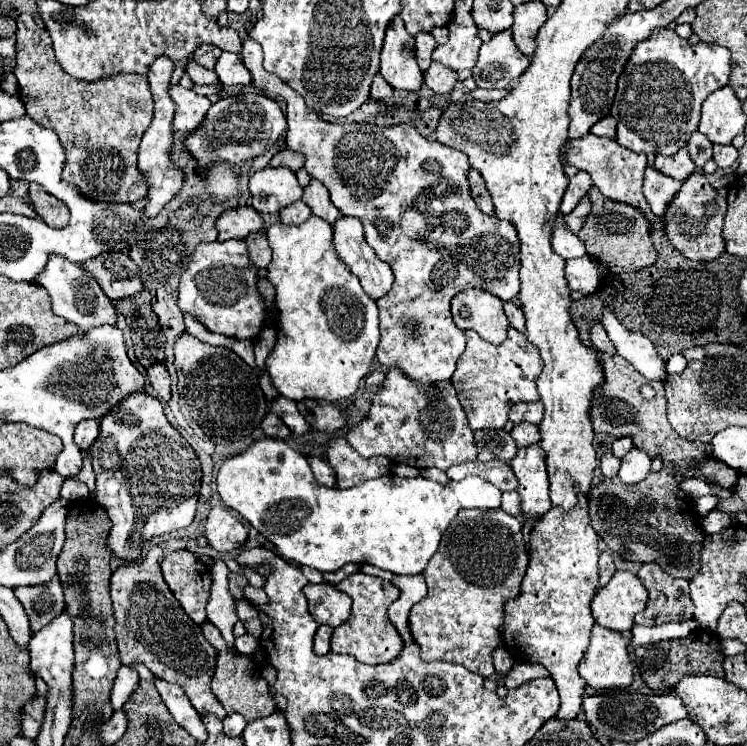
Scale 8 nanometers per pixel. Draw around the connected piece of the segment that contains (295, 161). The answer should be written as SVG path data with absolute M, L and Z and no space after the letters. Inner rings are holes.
M281 149L279 153L273 155L269 165L271 167L287 167L287 169L297 173L305 165L305 157L303 157L303 153L297 153L297 151L291 151L291 149Z

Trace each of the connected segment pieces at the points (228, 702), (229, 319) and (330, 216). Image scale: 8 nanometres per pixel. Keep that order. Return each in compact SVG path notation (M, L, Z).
M205 621L201 625L201 631L203 631L205 639L217 649L217 663L215 663L217 667L215 667L215 673L211 679L211 691L219 699L219 703L225 707L227 715L241 713L247 721L255 721L259 717L267 717L267 715L275 713L277 705L275 705L273 695L269 693L267 681L261 675L261 667L255 665L255 661L251 657L239 655L233 647L229 647L213 623Z
M245 241L201 243L195 247L191 263L181 277L177 305L183 313L199 319L211 333L255 343L265 321L265 301L257 289L257 281L257 269L249 261Z
M311 179L309 187L303 189L303 201L309 205L313 215L321 217L323 221L327 221L331 225L341 217L339 209L329 201L329 193L327 193L325 185L321 185L317 179Z

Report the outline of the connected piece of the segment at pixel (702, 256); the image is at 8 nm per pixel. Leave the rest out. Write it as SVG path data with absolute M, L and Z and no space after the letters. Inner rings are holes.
M693 173L683 183L683 187L675 195L675 199L669 203L667 215L663 217L667 239L687 259L711 261L711 259L719 257L725 251L725 241L721 237L725 211L727 211L727 201L721 195L715 193L715 189L709 185L709 181L703 175Z

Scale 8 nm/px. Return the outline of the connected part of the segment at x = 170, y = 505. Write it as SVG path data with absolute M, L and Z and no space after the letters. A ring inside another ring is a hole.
M143 391L133 393L101 419L101 435L91 447L91 463L97 475L97 503L107 511L113 523L107 541L113 555L123 561L135 561L141 557L141 541L183 529L195 519L201 489L201 465L191 445L179 435L177 429L171 427L161 403L155 397Z

